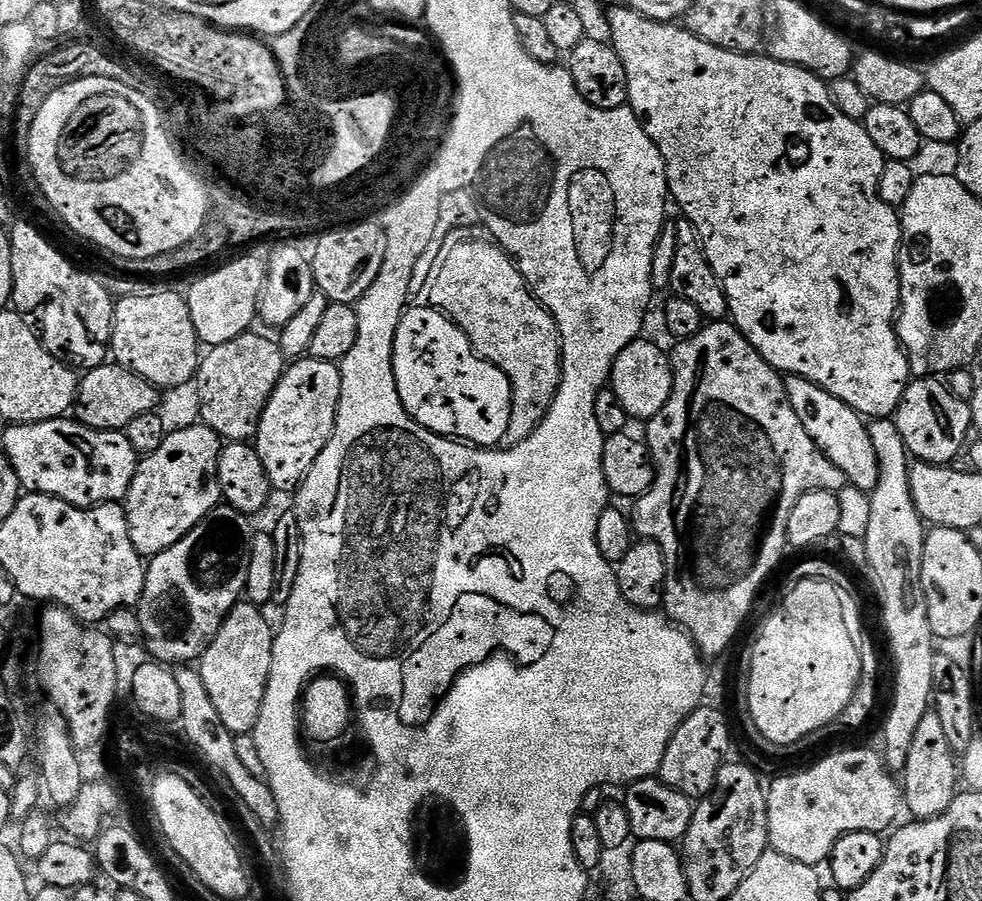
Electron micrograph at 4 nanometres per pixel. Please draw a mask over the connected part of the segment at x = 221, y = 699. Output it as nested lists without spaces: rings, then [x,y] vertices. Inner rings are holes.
[[[235,604],[222,622],[214,642],[198,661],[202,682],[218,710],[218,718],[226,722],[233,734],[251,733],[256,727],[274,658],[274,628],[268,625],[261,609],[255,604]]]

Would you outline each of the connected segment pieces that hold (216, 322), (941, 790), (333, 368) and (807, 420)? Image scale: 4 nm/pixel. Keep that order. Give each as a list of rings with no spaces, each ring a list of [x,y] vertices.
[[[244,256],[193,282],[192,289],[186,292],[186,299],[201,345],[215,346],[230,342],[249,331],[253,327],[252,323],[257,323],[265,279],[265,261],[256,256]]]
[[[930,710],[918,722],[918,730],[914,733],[914,743],[910,746],[910,754],[906,758],[906,766],[902,773],[902,804],[908,808],[917,820],[929,820],[940,816],[950,802],[958,795],[958,787],[962,776],[958,771],[958,753],[949,745],[941,719],[934,710]]]
[[[301,358],[289,363],[260,419],[254,447],[273,489],[295,493],[330,442],[342,394],[339,363]]]
[[[788,376],[784,385],[794,414],[798,414],[802,426],[806,426],[806,434],[814,438],[824,457],[842,470],[853,489],[856,487],[863,494],[870,494],[878,482],[878,458],[874,458],[874,445],[870,443],[865,417],[846,406],[846,402],[834,398],[834,394],[822,390],[822,386],[801,376]]]

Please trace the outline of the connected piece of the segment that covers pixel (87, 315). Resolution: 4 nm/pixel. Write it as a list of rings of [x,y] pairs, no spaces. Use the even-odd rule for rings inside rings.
[[[17,219],[10,228],[12,241],[12,299],[11,307],[27,318],[38,329],[44,348],[54,358],[76,370],[102,366],[109,359],[112,343],[112,319],[116,313],[114,297],[102,288],[95,275],[75,268],[34,225],[28,220]]]

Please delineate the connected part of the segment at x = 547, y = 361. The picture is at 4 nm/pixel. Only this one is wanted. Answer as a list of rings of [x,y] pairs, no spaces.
[[[450,242],[435,266],[429,281],[433,304],[437,304],[438,310],[458,325],[463,339],[472,343],[472,348],[482,359],[498,366],[498,370],[506,374],[512,387],[512,409],[506,414],[508,424],[504,428],[503,443],[511,446],[526,442],[526,438],[530,438],[530,434],[534,434],[534,430],[546,418],[560,389],[560,375],[564,371],[560,361],[560,331],[556,319],[540,312],[540,308],[532,304],[532,296],[524,292],[524,284],[520,284],[520,276],[508,268],[508,260],[504,260],[504,256],[492,248],[484,248],[484,244]]]

